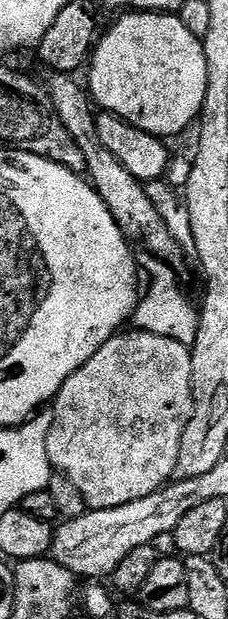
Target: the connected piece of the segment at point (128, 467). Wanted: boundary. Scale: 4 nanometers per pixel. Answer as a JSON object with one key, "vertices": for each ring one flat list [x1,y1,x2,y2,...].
{"vertices":[[130,330,105,341,105,345,61,385,53,400,55,416,47,442,49,461,58,474,69,477,69,481,81,489,88,508,97,511,141,501,141,497,149,497,149,493,172,482,179,464,181,437,195,408,191,348,157,333]]}

